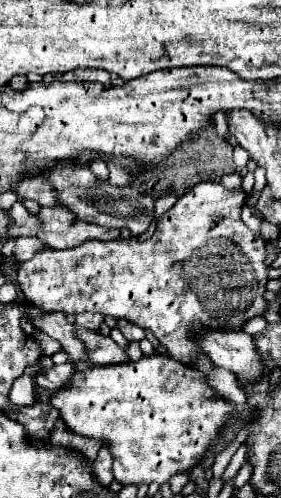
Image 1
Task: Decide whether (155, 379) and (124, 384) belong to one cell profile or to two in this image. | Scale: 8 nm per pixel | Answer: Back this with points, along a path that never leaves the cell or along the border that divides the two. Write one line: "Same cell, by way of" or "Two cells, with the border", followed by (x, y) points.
Same cell, by way of (139, 376)

